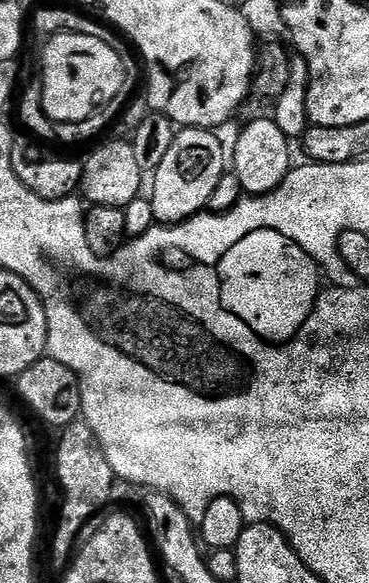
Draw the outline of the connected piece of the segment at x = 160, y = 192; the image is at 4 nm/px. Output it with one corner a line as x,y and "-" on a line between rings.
185,127
176,134
173,149
165,161
153,172
155,184
149,200
156,220
163,225
174,225
192,219
210,204
217,185
229,171
229,155
223,152
223,143
216,132
201,127

